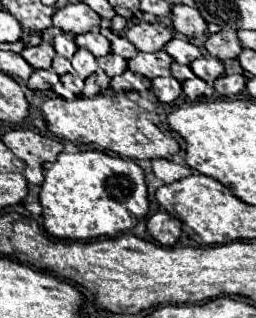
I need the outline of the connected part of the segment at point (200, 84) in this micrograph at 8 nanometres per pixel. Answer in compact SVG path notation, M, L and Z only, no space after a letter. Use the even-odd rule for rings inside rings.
M194 77L194 79L190 79L190 81L184 81L184 83L182 83L182 89L184 89L184 93L188 95L188 99L192 99L192 101L212 99L212 97L214 97L214 87L208 85L206 81L198 79L198 77Z

